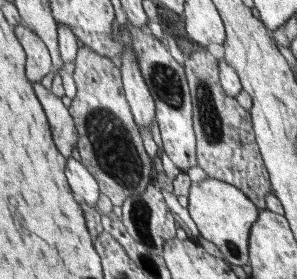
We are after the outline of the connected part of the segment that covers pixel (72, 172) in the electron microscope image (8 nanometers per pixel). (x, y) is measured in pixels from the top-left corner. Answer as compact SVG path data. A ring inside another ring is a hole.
M68 157L67 163L66 175L68 175L68 181L74 189L77 200L82 203L89 203L92 206L98 205L101 193L98 180L81 161Z

